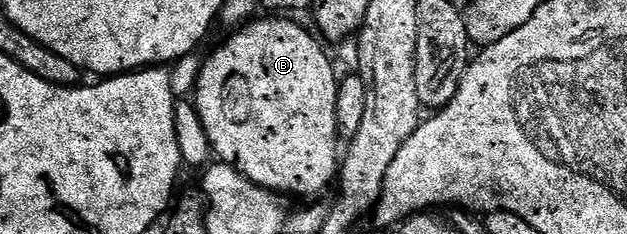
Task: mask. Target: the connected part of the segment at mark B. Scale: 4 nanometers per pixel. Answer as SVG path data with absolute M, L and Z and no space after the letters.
M288 17L260 18L233 30L229 34L232 36L201 65L196 79L195 109L219 162L230 164L250 182L268 191L285 196L316 195L328 186L329 190L338 175L338 74L324 52L325 44L311 30L291 23Z

